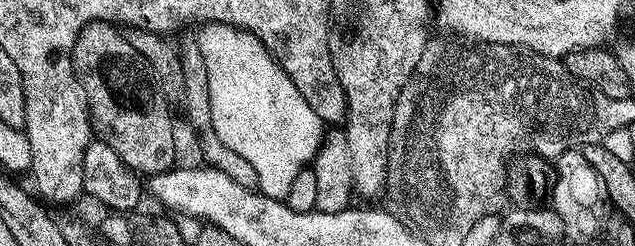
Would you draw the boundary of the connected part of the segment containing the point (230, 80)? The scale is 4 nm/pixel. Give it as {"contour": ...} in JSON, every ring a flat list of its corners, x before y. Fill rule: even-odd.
{"contour":[[207,23,200,29,203,30,197,33,197,40,201,55,205,55,205,67,209,67,213,127,221,143,237,154,244,166,251,165,247,167,253,174,258,192,264,197,272,197,274,201,283,201,289,195,293,179,297,179,299,172,314,162,319,146,323,144,325,128,318,111,314,109,316,106,301,95,295,80,280,67,275,56,250,29,226,23]]}

